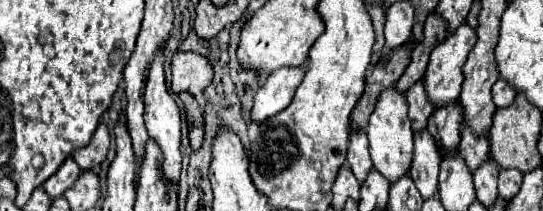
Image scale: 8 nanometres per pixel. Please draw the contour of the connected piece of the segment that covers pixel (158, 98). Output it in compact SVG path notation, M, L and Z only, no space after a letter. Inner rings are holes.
M158 51L150 73L148 73L148 81L146 81L146 91L144 91L144 121L146 121L146 129L150 139L160 147L162 155L164 155L164 163L162 163L162 171L164 177L178 187L180 183L180 109L176 105L176 101L172 99L172 95L166 89L166 81L164 81L164 69L162 69L162 51Z

